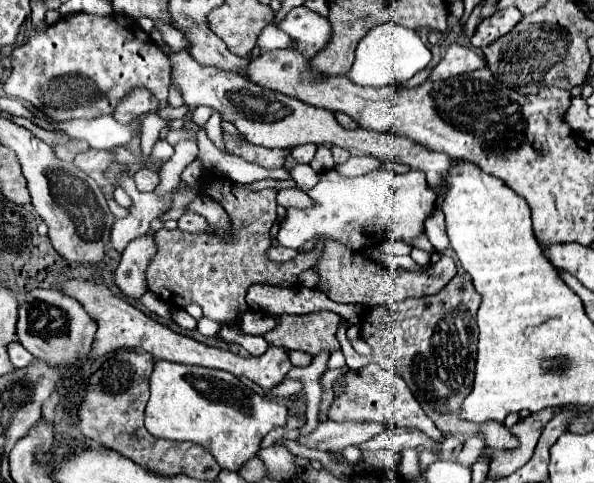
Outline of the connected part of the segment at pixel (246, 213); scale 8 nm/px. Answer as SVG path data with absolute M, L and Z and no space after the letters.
M210 175L204 179L202 185L202 193L210 199L214 199L218 205L222 205L222 209L228 213L230 225L232 225L232 233L230 237L222 237L216 233L186 233L180 229L160 229L156 233L156 243L158 243L158 253L154 257L154 261L148 265L148 289L154 291L162 301L166 301L172 307L186 307L190 303L198 303L204 309L204 315L218 321L218 323L226 323L226 321L240 321L244 313L250 311L248 303L244 301L246 289L254 283L270 283L270 285L280 285L280 287L292 287L298 281L298 275L304 269L310 269L312 265L318 263L318 259L322 257L322 251L314 251L298 253L298 257L294 257L294 261L288 263L274 263L266 257L266 249L270 247L270 227L276 219L276 195L278 189L262 189L262 191L250 191L246 189L242 183L236 183L232 179L226 177L214 177Z

